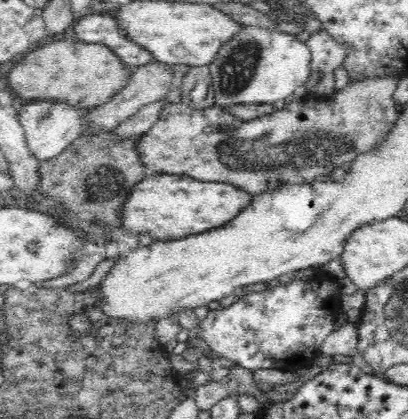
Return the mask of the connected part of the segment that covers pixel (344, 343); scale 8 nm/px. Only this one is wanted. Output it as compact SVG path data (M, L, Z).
M347 322L324 339L318 355L325 353L325 355L330 355L336 359L351 361L365 373L374 374L374 369L359 354L357 341L359 341L359 336L357 336L356 324Z

